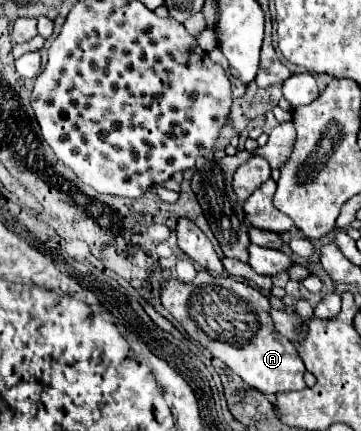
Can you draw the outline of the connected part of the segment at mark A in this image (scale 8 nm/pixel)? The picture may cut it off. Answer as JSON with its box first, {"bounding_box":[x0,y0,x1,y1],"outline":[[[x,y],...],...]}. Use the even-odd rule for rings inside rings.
{"bounding_box":[162,270,304,394],"outline":[[[200,270],[192,284],[170,280],[162,284],[162,306],[182,324],[188,336],[220,358],[248,386],[262,394],[304,390],[304,362],[292,342],[276,332],[268,298],[246,282]]]}

